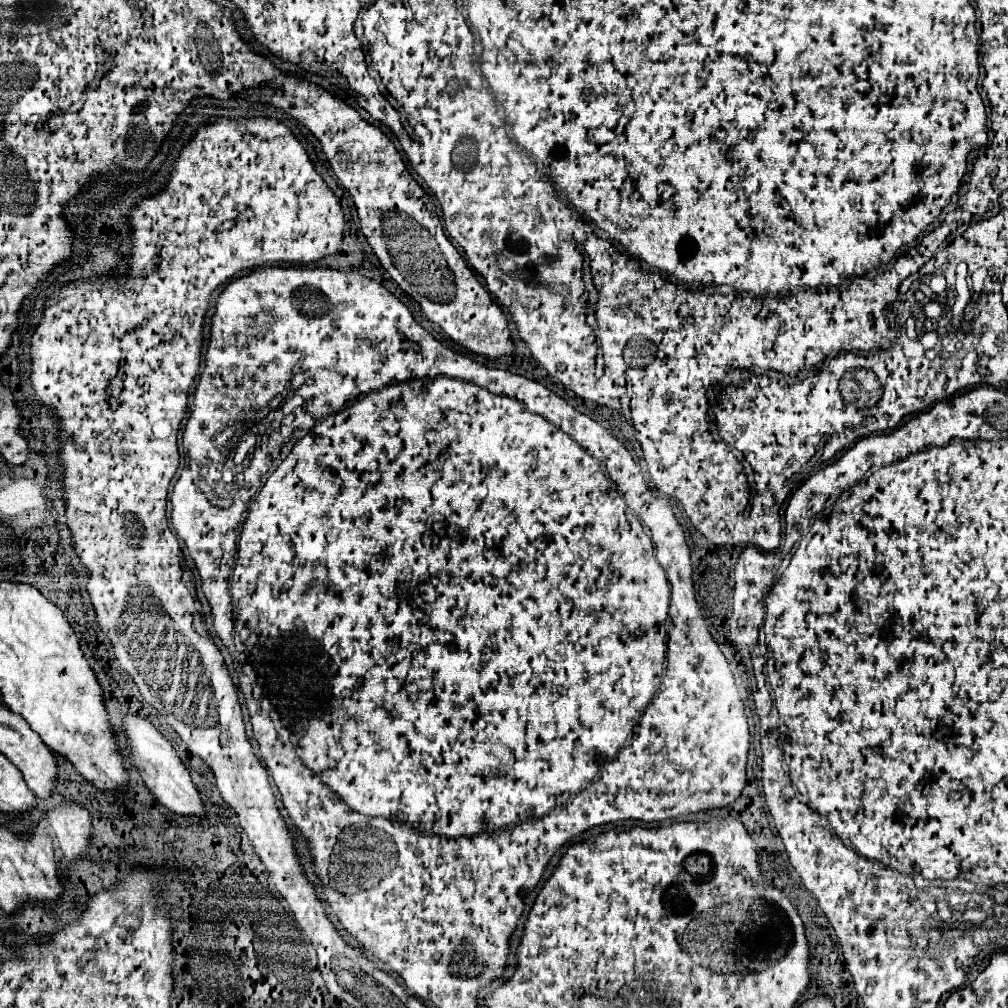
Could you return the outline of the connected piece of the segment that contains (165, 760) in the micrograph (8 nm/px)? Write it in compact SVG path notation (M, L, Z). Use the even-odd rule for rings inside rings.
M127 714L123 718L123 724L125 724L127 738L129 738L131 750L133 750L133 766L139 770L141 778L145 780L149 790L155 794L155 798L179 816L205 818L207 810L203 806L201 794L199 794L197 786L193 784L189 770L183 766L175 748L165 740L165 736L159 730L155 730L149 720L145 720L137 714Z

